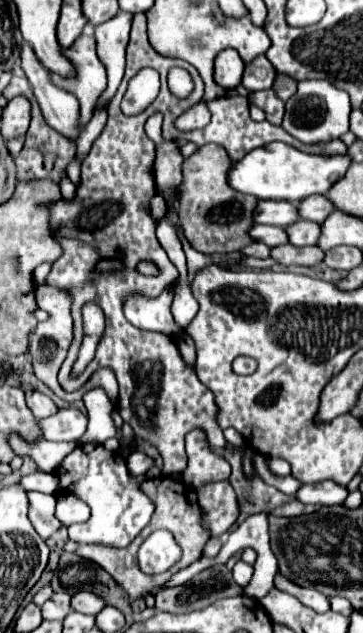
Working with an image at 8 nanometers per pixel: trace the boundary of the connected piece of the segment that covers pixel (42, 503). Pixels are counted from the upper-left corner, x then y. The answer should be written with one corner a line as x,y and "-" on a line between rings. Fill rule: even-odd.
30,491
28,499
30,499
30,521
32,521
34,529
38,531
38,535
40,537
52,537
54,533
58,533
62,523
54,517
56,497
44,495
38,491

